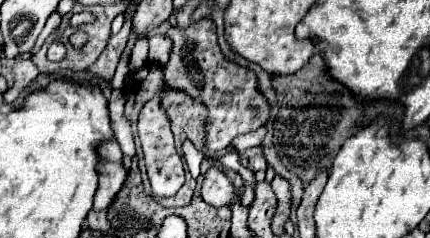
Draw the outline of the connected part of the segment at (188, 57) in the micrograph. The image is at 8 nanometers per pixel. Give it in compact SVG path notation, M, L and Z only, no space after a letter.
M200 19L186 29L170 27L166 37L172 39L170 61L162 67L164 85L174 91L184 91L192 99L206 105L206 149L222 151L236 135L260 129L268 119L270 107L256 89L256 75L240 65L224 59L216 43L216 25L212 19Z

